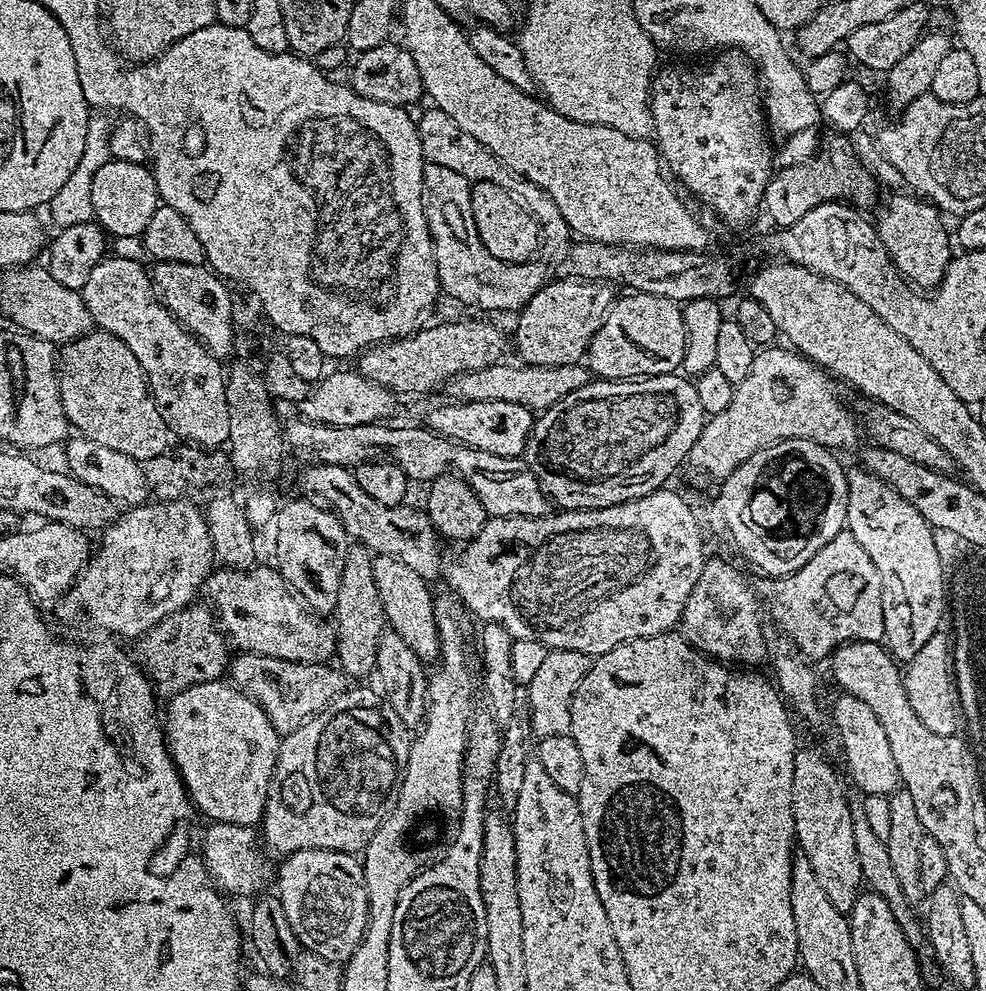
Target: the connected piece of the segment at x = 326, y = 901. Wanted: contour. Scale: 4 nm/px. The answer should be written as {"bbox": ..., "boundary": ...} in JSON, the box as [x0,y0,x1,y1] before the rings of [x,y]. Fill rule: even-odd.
{"bbox":[274,848,368,965],"boundary":[[[297,848],[283,860],[274,884],[277,889],[280,887],[282,910],[290,918],[301,949],[343,965],[358,950],[358,942],[362,942],[368,925],[363,863],[353,853],[325,848]]]}

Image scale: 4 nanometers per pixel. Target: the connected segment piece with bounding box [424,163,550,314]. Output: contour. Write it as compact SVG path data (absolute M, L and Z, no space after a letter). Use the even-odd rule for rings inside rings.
M437 164L424 165L424 213L432 235L436 273L443 295L453 296L458 303L481 308L484 312L519 313L536 291L549 283L550 265L543 258L523 264L505 264L482 246L478 226L474 226L474 210L470 210L472 185L473 181L458 174L458 170Z

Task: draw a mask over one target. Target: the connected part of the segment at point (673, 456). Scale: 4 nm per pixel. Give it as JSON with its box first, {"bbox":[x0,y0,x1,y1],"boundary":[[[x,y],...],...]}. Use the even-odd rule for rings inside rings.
{"bbox":[522,372,706,510],"boundary":[[[667,372],[661,376],[642,376],[634,380],[602,380],[596,378],[586,386],[582,386],[578,390],[566,394],[566,398],[562,398],[554,406],[543,409],[535,417],[532,432],[528,436],[528,441],[524,447],[522,459],[527,464],[529,470],[536,475],[538,482],[542,486],[542,490],[548,495],[549,501],[557,509],[579,510],[582,508],[605,508],[606,506],[614,506],[615,504],[621,504],[634,498],[642,498],[656,488],[665,487],[669,483],[668,479],[675,474],[676,467],[680,463],[683,465],[687,461],[688,451],[694,446],[694,442],[698,442],[700,432],[704,428],[705,419],[706,415],[698,400],[698,390],[695,383],[683,375]]]}

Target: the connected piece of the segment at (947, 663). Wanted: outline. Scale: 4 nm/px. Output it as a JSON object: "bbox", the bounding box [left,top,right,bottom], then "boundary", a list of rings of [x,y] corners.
{"bbox":[902,630,960,736],"boundary":[[[937,630],[930,642],[926,642],[926,646],[922,646],[922,650],[918,650],[918,654],[914,654],[914,658],[907,661],[902,672],[906,698],[910,698],[914,714],[918,714],[918,718],[922,718],[924,725],[929,730],[934,730],[934,734],[943,736],[955,736],[960,728],[960,711],[952,704],[952,697],[957,692],[953,649],[954,641],[952,642],[944,630]]]}

